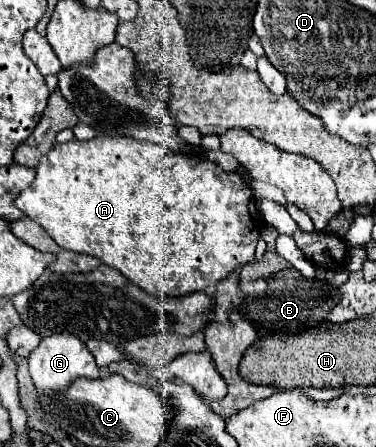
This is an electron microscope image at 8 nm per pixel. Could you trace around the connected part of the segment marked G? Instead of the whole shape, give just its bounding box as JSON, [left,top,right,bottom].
[29,335,99,397]

